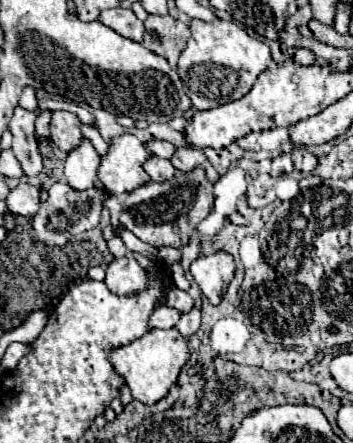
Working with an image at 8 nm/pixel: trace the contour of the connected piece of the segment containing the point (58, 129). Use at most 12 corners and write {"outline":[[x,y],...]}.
{"outline":[[52,113],[52,141],[68,153],[82,141],[80,119]]}

